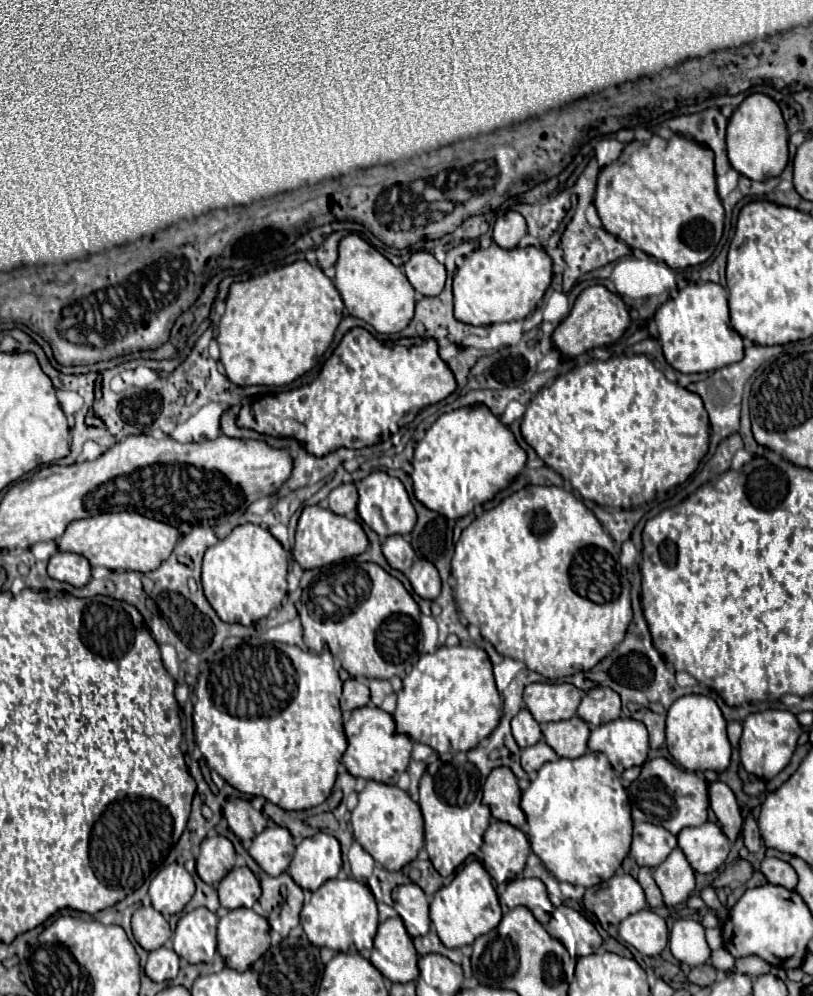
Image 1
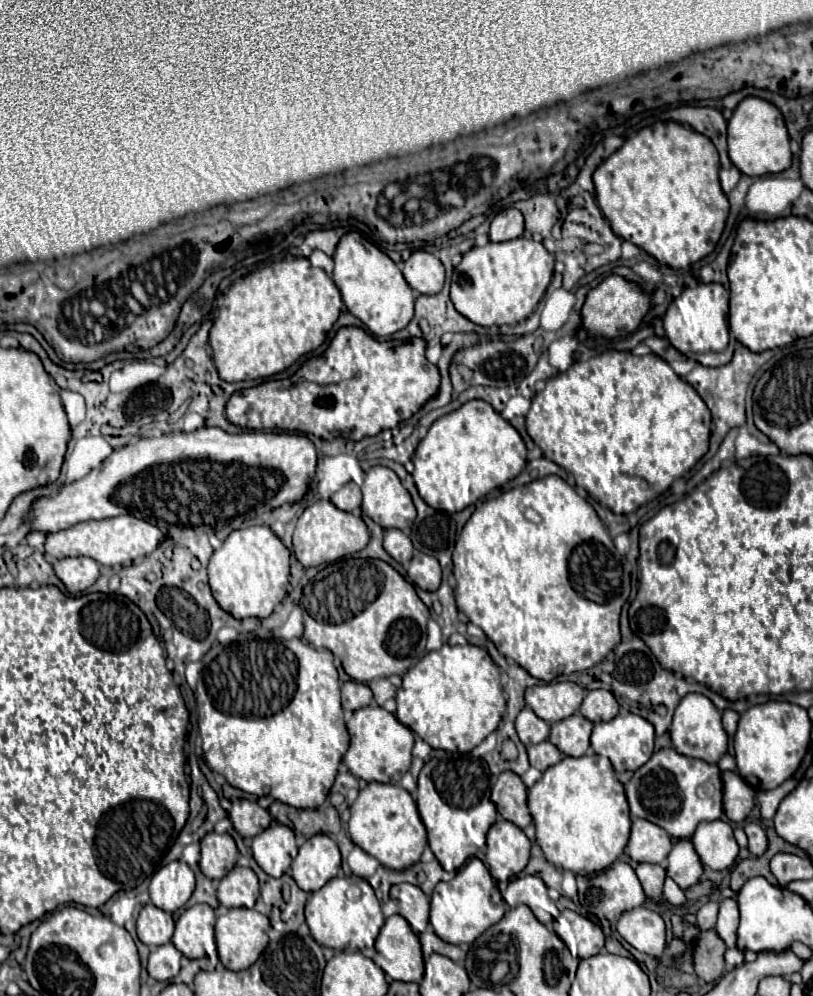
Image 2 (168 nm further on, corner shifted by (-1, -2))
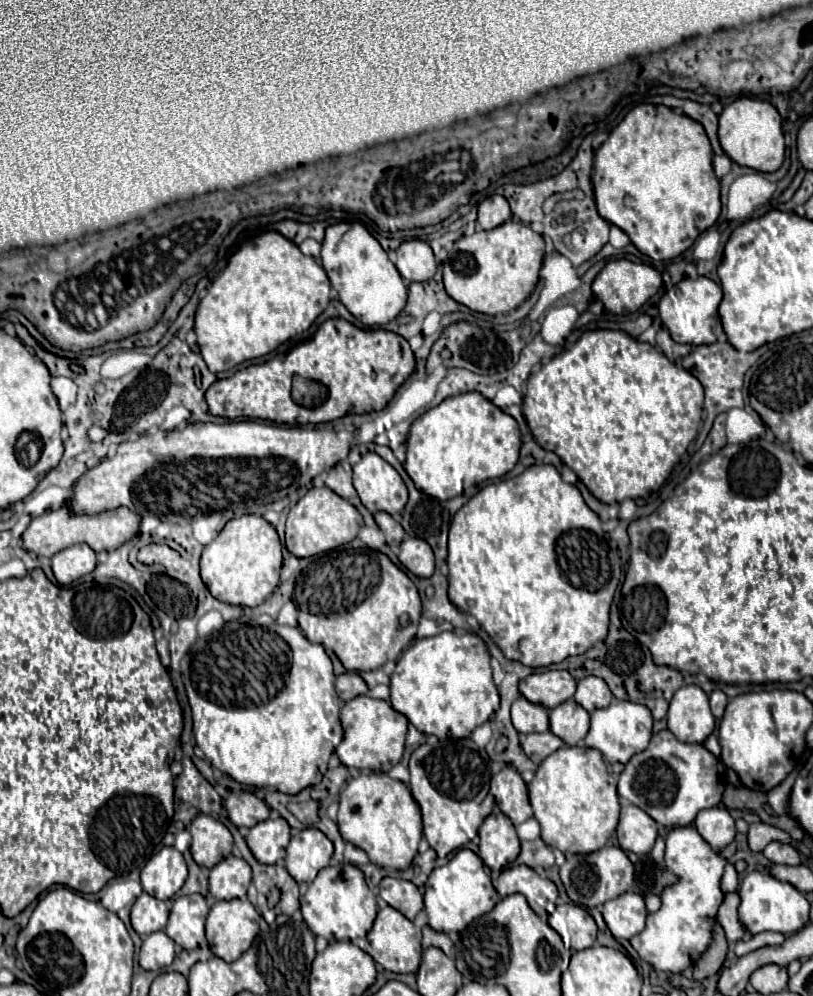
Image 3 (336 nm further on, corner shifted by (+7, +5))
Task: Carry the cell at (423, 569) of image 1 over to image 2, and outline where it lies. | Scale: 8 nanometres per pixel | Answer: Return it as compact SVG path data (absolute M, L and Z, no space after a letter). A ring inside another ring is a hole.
M417 553L407 569L409 579L423 591L437 591L441 585L441 567L435 557Z

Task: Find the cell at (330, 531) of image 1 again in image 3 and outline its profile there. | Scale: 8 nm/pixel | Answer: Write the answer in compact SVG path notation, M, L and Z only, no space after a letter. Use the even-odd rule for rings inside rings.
M327 486L311 488L291 510L287 516L287 530L285 530L285 546L297 558L315 556L327 550L333 550L341 544L351 542L363 526L363 516L359 510L345 498L333 494Z

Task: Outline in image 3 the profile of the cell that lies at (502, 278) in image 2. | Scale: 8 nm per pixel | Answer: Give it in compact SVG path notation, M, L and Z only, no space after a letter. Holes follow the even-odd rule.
M507 220L493 230L477 230L471 236L461 236L453 244L453 250L443 264L445 290L453 300L465 304L467 308L471 308L475 312L503 314L503 312L515 310L533 292L533 288L539 280L539 268L541 268L543 256L545 256L545 242L543 242L541 234L533 232L529 226L525 226L521 222Z

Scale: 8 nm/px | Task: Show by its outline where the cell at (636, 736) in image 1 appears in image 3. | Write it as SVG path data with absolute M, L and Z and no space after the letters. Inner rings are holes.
M615 700L603 710L591 712L591 730L585 736L585 744L589 748L597 748L603 754L603 760L609 764L629 762L631 756L643 752L651 740L653 716L651 710L643 704L635 704L631 700Z

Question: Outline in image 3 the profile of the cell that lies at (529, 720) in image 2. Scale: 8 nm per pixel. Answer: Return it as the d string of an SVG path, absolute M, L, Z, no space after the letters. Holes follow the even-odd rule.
M517 698L517 702L513 702L511 718L513 718L513 726L521 734L549 730L547 708L541 704L535 704L535 702L527 702L525 698Z

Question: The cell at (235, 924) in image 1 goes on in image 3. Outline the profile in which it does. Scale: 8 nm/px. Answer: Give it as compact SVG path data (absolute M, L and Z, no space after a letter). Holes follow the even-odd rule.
M249 900L215 902L205 924L211 952L225 962L237 960L259 934L259 920L261 916Z

